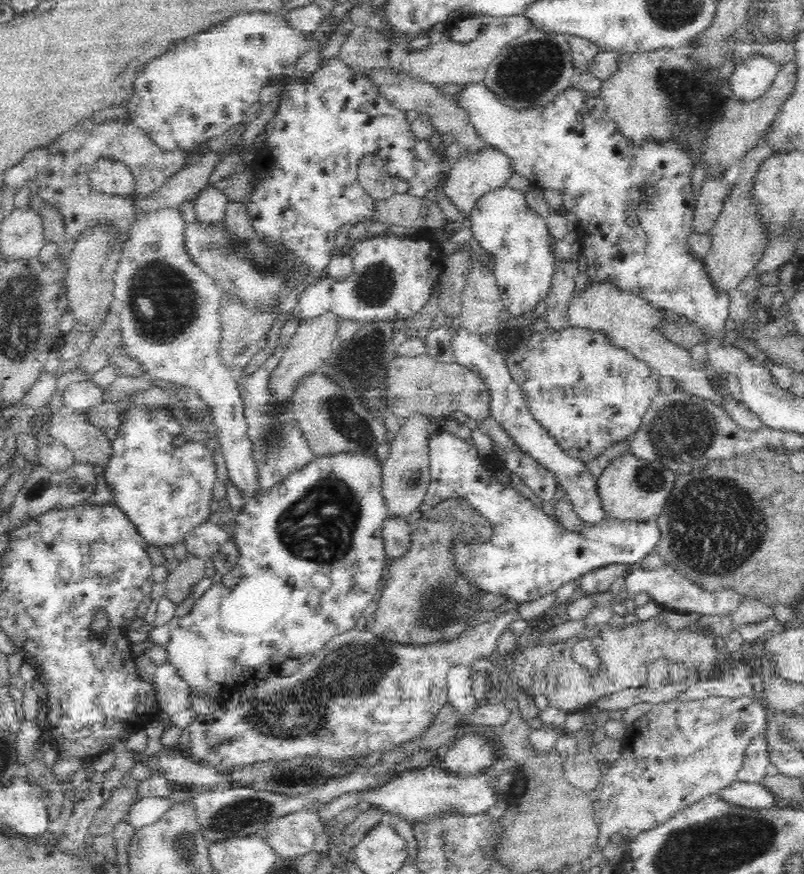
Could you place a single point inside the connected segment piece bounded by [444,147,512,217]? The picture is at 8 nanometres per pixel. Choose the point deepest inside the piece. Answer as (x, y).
(472, 175)

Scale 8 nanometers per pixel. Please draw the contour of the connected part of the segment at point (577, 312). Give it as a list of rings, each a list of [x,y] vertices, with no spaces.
[[[610,281],[591,283],[570,297],[567,308],[568,324],[574,328],[586,328],[603,334],[609,343],[618,349],[629,350],[638,360],[664,376],[671,376],[676,381],[676,389],[704,397],[704,399],[723,404],[723,394],[715,391],[712,379],[692,363],[689,349],[671,341],[666,332],[666,322],[674,318],[668,309],[656,307],[647,297],[621,289]]]

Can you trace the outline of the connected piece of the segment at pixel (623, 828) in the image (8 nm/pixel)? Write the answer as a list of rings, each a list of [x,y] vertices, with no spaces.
[[[707,696],[685,701],[672,699],[653,705],[650,712],[640,716],[628,728],[622,740],[621,755],[612,765],[604,766],[601,794],[596,804],[599,832],[594,851],[602,853],[610,836],[616,832],[629,841],[635,839],[640,832],[662,824],[681,808],[732,784],[737,780],[749,744],[757,736],[766,734],[768,723],[765,713],[756,705],[756,698],[751,696]]]

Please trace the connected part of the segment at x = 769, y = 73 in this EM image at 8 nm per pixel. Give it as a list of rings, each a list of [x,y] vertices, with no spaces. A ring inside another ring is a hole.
[[[760,54],[742,60],[729,78],[732,94],[744,103],[761,98],[772,87],[779,66],[770,56]]]

